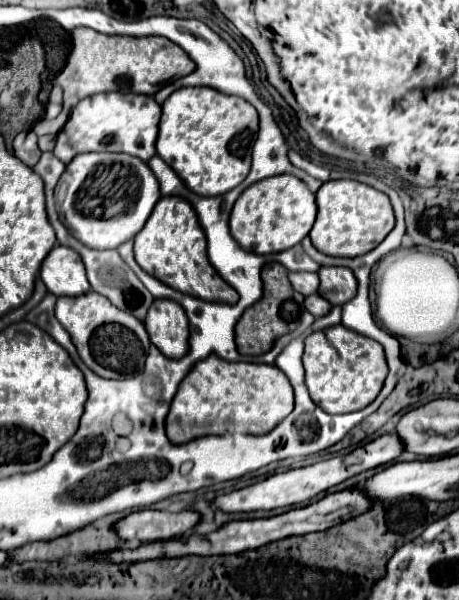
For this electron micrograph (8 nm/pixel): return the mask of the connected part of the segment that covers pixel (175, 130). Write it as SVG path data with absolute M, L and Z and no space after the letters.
M182 87L174 91L162 105L156 151L194 193L212 197L212 195L228 193L246 179L250 171L256 131L258 131L258 113L246 99L224 95L212 87Z

